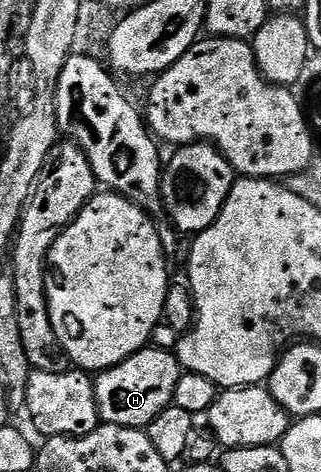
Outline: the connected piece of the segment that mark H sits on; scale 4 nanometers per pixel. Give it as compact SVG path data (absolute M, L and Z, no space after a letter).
M154 347L142 348L124 362L97 373L94 393L98 415L105 423L144 430L164 409L173 405L176 382L180 382L184 369L173 351Z

